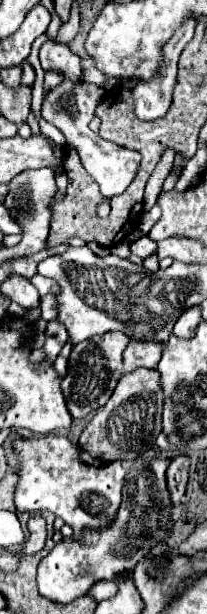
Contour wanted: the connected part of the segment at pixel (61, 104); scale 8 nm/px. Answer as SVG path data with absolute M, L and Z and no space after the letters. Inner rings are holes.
M64 81L60 83L60 87L52 89L52 93L48 93L48 97L44 97L44 103L42 103L42 117L64 133L66 143L72 145L80 155L84 169L100 185L100 191L104 193L106 199L98 206L98 216L102 218L109 215L110 197L124 193L124 189L134 181L140 167L140 153L132 149L124 149L122 145L116 145L112 141L106 141L88 127L90 121L94 119L96 105L102 103L104 95L106 91L98 85L90 85L90 83L74 85L72 81Z

